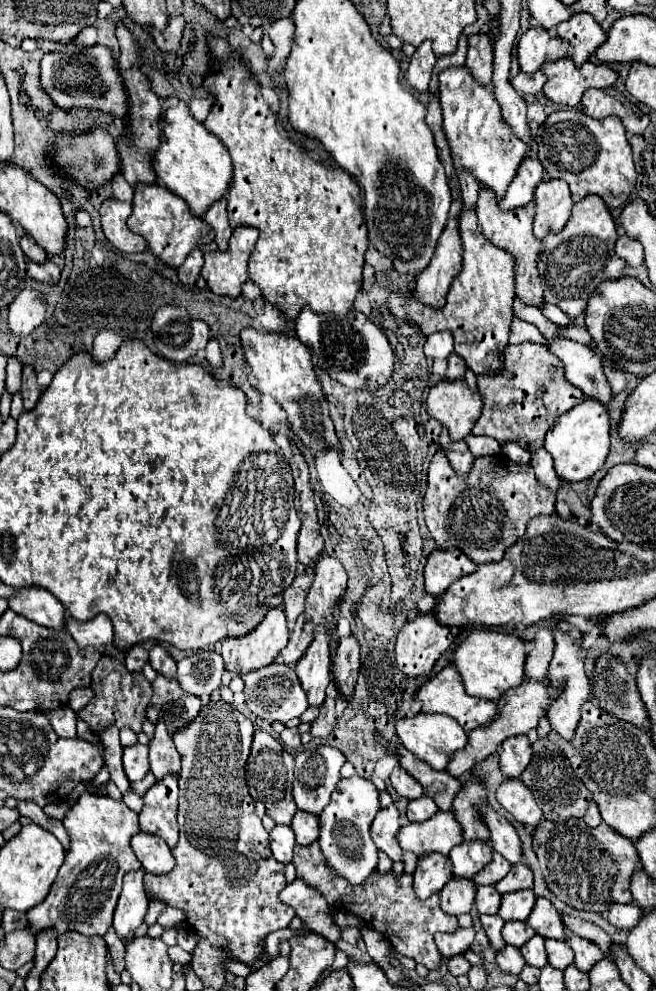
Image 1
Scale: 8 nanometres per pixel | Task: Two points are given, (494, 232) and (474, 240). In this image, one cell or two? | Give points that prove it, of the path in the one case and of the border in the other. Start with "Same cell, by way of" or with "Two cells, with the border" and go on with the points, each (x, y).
Two cells, with the border (475, 207), (479, 228), (481, 228), (485, 238), (492, 242), (492, 245), (507, 250), (507, 252), (514, 256), (514, 293), (516, 295)

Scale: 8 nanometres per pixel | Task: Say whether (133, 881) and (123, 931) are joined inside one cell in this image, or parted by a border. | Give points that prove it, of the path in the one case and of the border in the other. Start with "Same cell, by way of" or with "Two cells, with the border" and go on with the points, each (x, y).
Same cell, by way of (138, 905)

